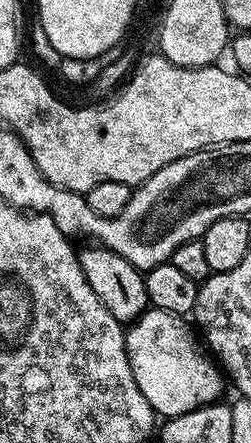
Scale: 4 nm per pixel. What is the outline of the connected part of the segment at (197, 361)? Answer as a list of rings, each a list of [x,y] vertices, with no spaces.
[[[146,309],[125,330],[125,351],[135,384],[139,384],[139,392],[147,396],[151,408],[160,417],[162,414],[162,419],[168,420],[198,410],[200,406],[209,406],[222,397],[222,371],[199,341],[194,327],[182,315]]]

